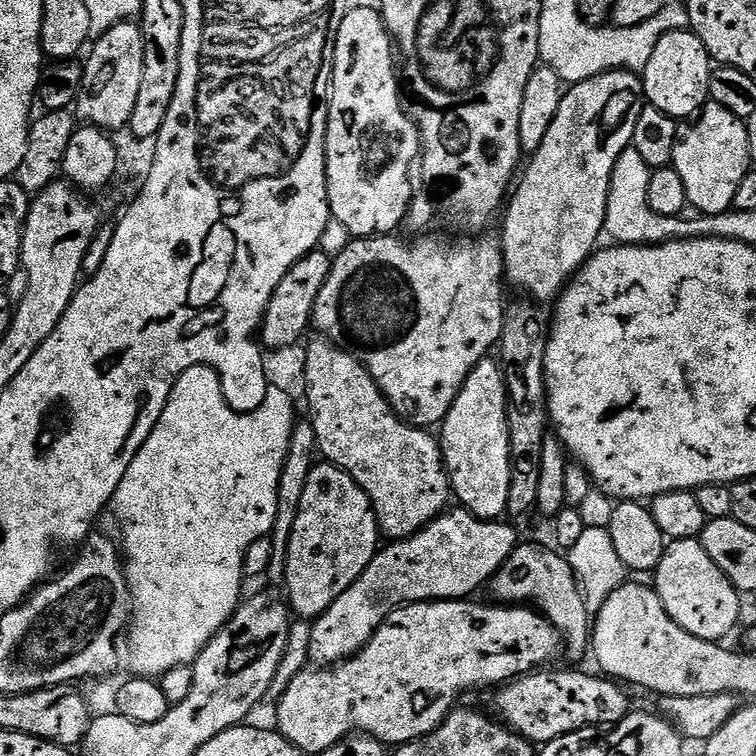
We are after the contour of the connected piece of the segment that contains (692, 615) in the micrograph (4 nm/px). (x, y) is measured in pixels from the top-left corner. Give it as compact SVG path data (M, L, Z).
M699 539L674 540L665 547L660 565L654 570L654 587L662 606L682 630L703 640L723 641L738 625L738 598L740 593L714 566L714 558L706 554Z

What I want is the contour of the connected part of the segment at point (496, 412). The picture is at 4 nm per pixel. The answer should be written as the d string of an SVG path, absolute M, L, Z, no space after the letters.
M485 358L466 378L450 414L446 414L444 423L438 428L438 443L444 468L448 472L450 492L458 499L459 507L465 508L480 520L500 520L507 513L507 498L510 489L511 450L508 433L508 394L504 384L504 372L495 359Z

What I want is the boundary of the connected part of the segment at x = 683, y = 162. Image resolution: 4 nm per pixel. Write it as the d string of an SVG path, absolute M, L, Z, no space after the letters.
M711 102L700 109L694 123L696 125L685 136L683 133L677 139L671 167L676 169L678 178L682 178L682 186L686 186L686 198L689 205L693 209L696 207L695 211L697 213L705 216L717 216L732 208L734 194L738 194L738 186L750 170L750 164L748 163L753 157L750 154L750 146L748 145L748 125L745 121L739 120L734 114L730 114L730 110Z

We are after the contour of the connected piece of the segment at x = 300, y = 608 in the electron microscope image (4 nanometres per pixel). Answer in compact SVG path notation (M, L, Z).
M327 462L317 463L306 479L289 538L283 583L283 587L288 588L289 609L307 622L315 621L356 581L362 570L370 566L381 540L372 503L362 486L358 486L343 468Z

